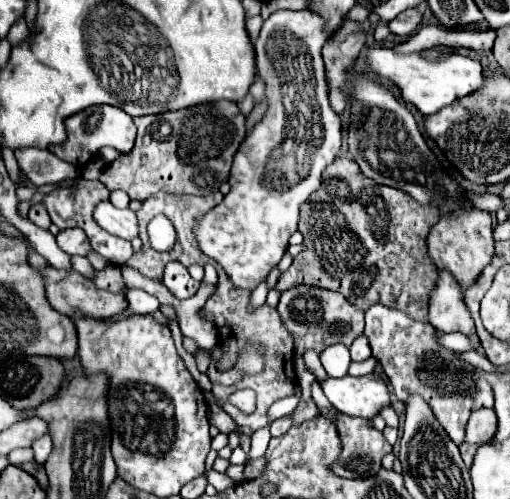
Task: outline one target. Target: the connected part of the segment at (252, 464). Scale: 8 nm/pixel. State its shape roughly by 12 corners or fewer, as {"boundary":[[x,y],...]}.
{"boundary":[[266,458],[246,462],[244,480],[256,480],[266,470]]}

